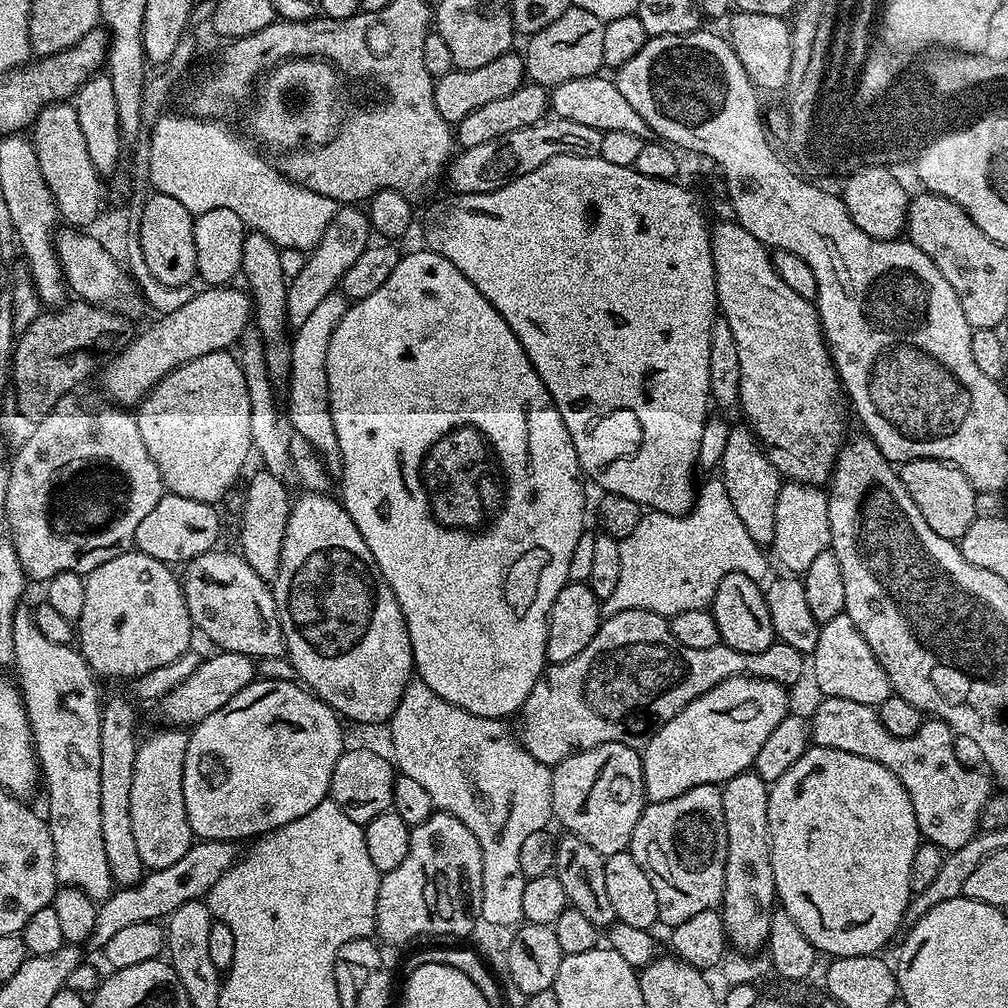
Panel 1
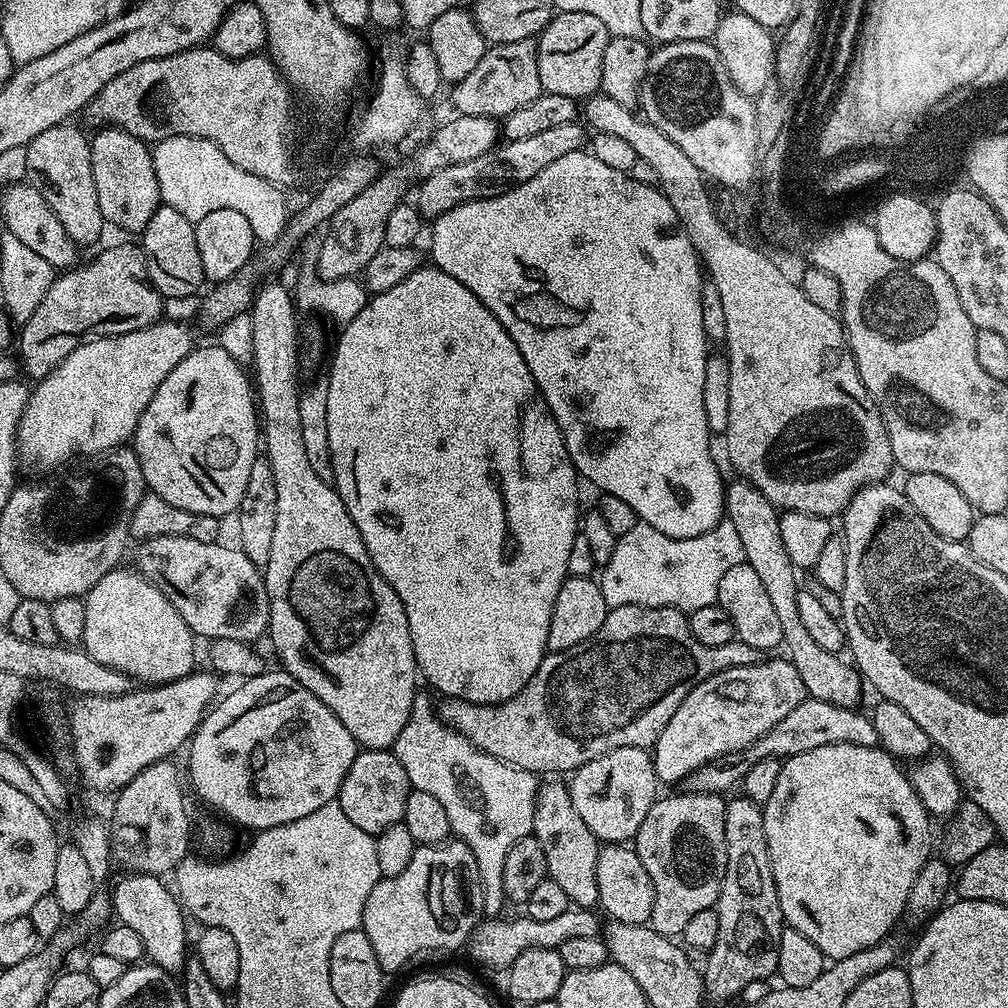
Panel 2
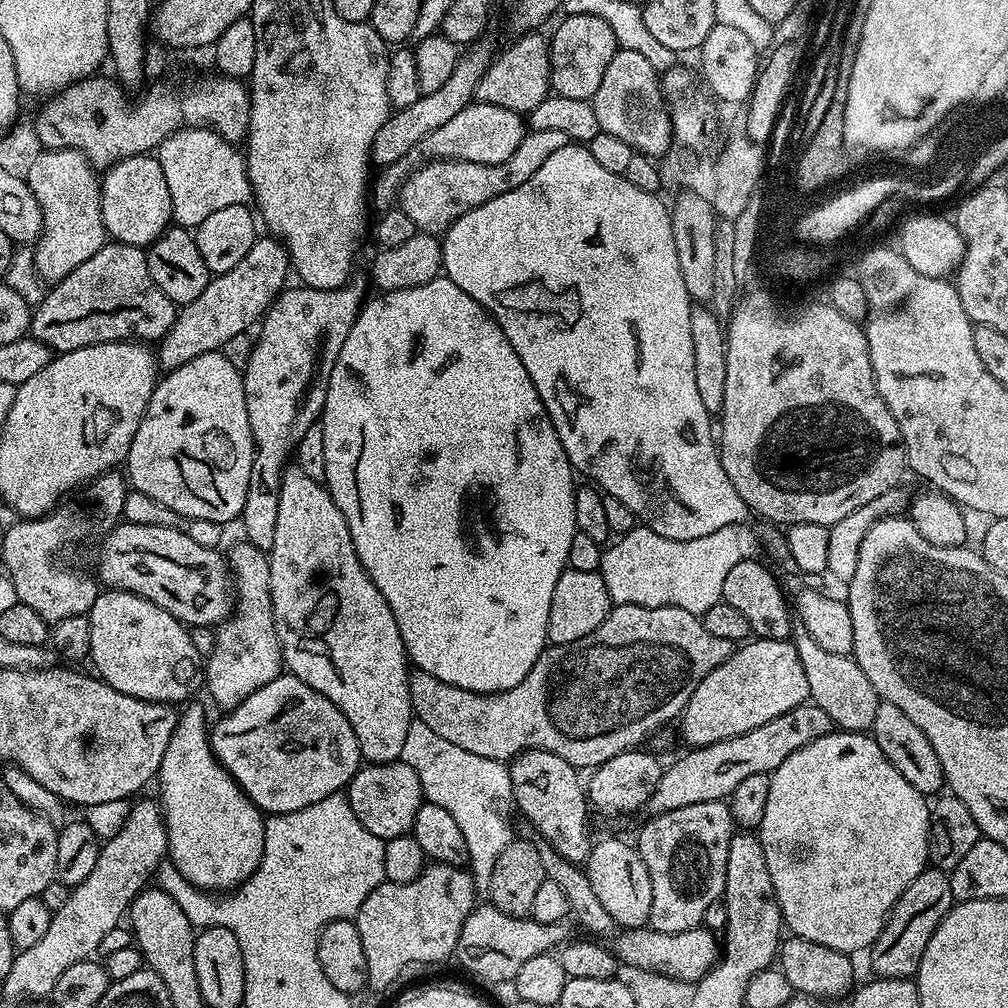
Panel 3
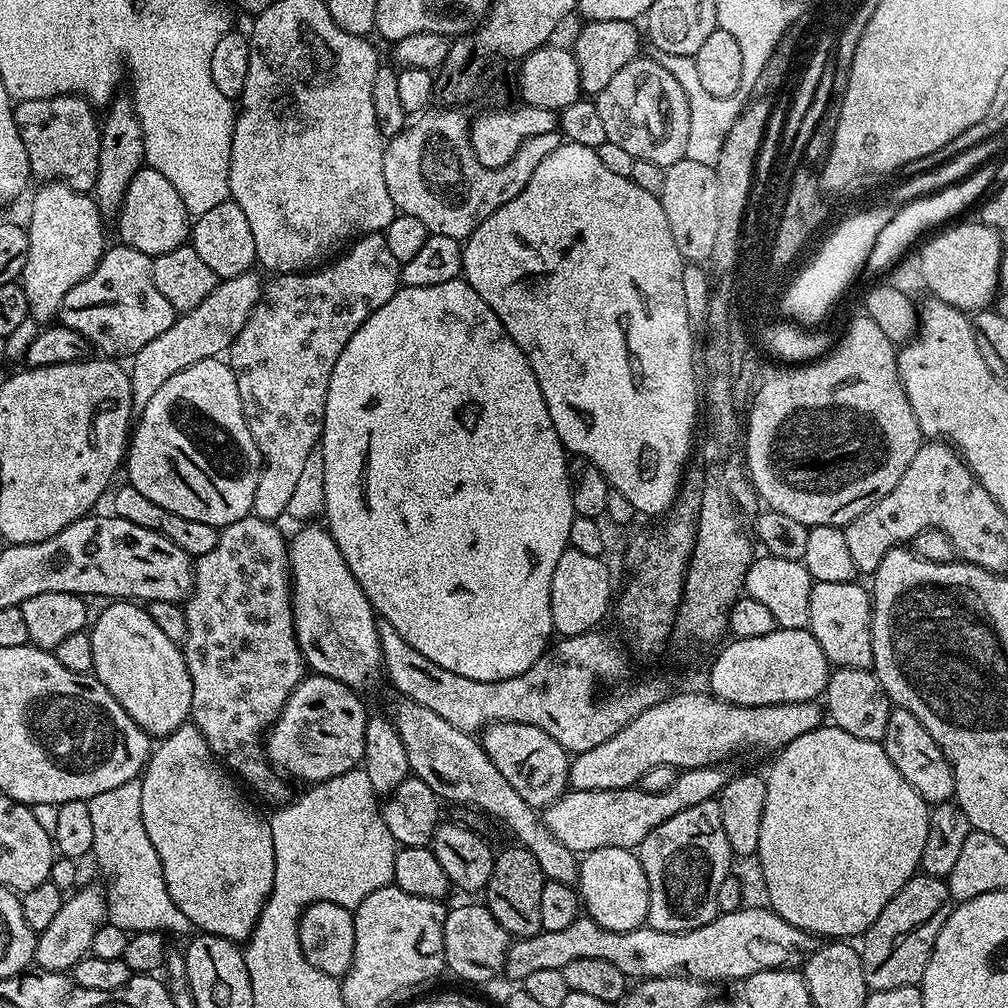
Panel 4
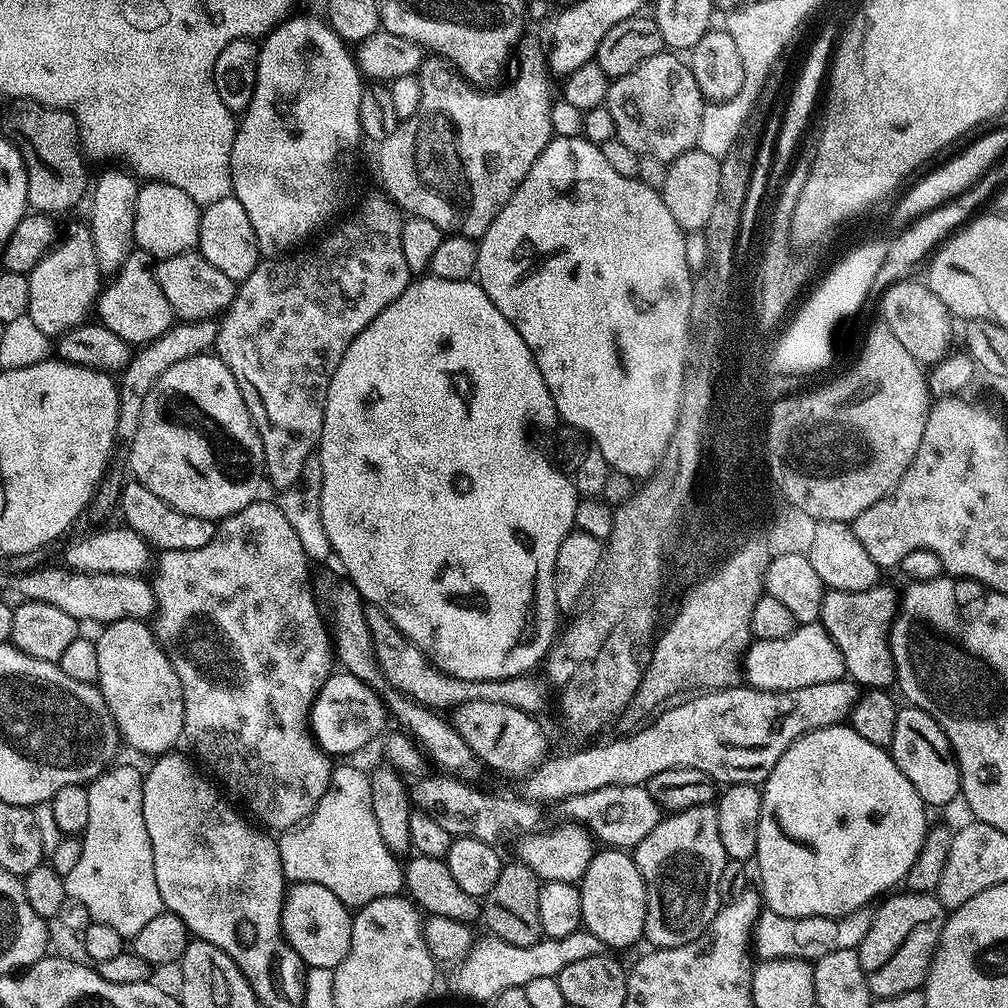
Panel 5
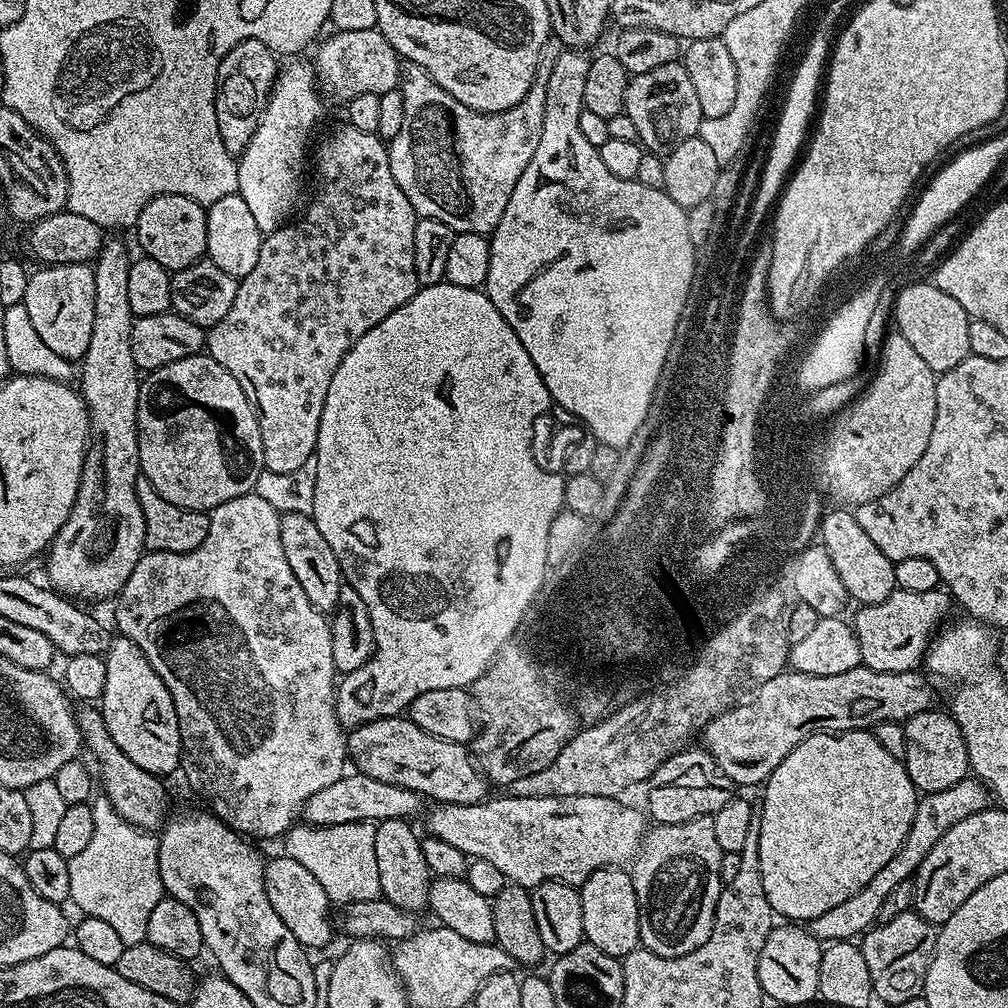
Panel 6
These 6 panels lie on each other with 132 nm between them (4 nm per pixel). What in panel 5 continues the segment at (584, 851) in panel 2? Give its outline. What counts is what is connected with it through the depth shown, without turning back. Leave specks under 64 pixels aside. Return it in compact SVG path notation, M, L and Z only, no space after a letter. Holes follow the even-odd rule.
M462 702L450 712L450 723L470 746L473 757L489 764L496 772L523 777L536 768L549 755L548 740L540 729L535 715L506 706L502 702ZM452 716L452 717L451 717Z

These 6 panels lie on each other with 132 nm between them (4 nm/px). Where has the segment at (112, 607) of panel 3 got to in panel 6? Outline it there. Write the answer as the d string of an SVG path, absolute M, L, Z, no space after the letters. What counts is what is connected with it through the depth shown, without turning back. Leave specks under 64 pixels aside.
M117 635L109 643L104 661L106 690L102 711L110 738L118 742L122 754L126 754L134 766L142 766L142 770L152 776L168 778L172 771L181 767L178 717L170 691L130 638Z

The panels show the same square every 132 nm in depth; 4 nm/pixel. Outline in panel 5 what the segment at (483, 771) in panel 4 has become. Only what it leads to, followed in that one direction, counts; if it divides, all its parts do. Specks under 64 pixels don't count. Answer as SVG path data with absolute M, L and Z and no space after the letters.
M343 575L328 576L325 580L316 580L314 592L318 597L319 603L326 609L326 620L330 625L330 639L334 649L335 659L345 668L347 675L353 681L365 684L368 688L373 688L378 695L384 696L388 703L388 708L405 724L407 735L411 736L422 748L425 753L438 764L457 764L464 768L474 760L470 746L462 742L462 738L452 727L451 723L444 720L439 711L425 708L423 704L417 704L415 700L399 692L396 688L391 688L382 674L382 670L376 661L374 646L370 638L370 628L366 626L366 614L364 605L366 603L360 591L353 586L351 580Z

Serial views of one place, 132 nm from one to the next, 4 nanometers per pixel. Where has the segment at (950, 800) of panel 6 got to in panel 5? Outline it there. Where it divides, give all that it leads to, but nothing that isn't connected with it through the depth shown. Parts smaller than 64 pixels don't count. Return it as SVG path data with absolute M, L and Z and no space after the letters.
M860 908L839 918L830 916L790 918L786 914L774 914L764 910L756 920L754 952L760 960L798 959L815 962L826 958L826 954L834 954L834 950L859 949L862 938L866 938L866 933L870 931L871 921L868 908Z

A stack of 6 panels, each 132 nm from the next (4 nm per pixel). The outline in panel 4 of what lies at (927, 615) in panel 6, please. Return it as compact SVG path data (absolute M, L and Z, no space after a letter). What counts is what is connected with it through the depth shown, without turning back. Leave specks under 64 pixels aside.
M852 580L846 582L815 582L810 590L810 618L808 631L814 634L829 665L836 668L871 669L872 597L869 589Z

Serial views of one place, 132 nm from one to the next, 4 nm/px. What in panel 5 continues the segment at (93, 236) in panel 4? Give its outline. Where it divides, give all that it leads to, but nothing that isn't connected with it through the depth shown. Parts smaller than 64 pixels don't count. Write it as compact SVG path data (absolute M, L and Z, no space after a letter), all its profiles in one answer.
M87 227L72 228L68 232L68 237L61 239L59 243L53 247L48 255L42 257L38 262L38 266L34 266L32 271L27 273L30 282L30 306L28 307L28 315L34 322L34 326L38 326L38 330L42 330L42 334L46 334L49 338L59 338L64 333L77 328L78 325L85 323L89 319L88 311L93 311L94 305L102 291L102 273L98 266L98 260L94 258L94 242L92 241L91 231Z

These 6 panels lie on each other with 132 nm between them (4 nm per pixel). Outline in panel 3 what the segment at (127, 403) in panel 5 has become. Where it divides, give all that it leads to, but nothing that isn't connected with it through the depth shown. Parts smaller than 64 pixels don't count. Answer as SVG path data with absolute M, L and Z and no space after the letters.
M261 235L238 266L213 275L206 290L202 290L194 302L183 305L177 311L176 320L159 341L159 350L156 350L159 367L169 372L178 366L186 366L186 362L190 362L190 358L198 358L198 354L221 351L225 347L223 344L242 335L252 323L253 327L263 317L273 300L284 291L287 276L290 276L290 265L283 245L271 235Z

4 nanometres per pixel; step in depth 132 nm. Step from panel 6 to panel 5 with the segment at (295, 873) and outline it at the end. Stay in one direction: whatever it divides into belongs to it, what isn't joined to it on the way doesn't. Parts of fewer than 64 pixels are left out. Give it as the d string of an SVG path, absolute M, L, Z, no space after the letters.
M314 882L293 883L284 893L282 918L280 925L284 931L284 939L298 954L298 958L312 970L334 970L346 958L350 950L350 934L352 933L353 913L347 904L343 904L334 893L326 890L326 886L318 886Z

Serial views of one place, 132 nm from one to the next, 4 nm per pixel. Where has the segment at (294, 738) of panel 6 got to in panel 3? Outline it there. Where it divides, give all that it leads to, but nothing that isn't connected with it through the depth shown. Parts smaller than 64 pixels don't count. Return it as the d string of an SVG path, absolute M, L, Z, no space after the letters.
M239 542L232 548L232 553L227 553L226 563L230 569L231 579L234 581L234 611L228 619L223 621L215 629L215 648L206 660L206 684L208 680L208 692L212 700L220 710L237 708L242 701L250 698L256 690L262 690L266 682L281 675L285 667L284 655L280 649L278 630L274 622L274 610L270 598L270 566L266 553L258 546L247 542Z

